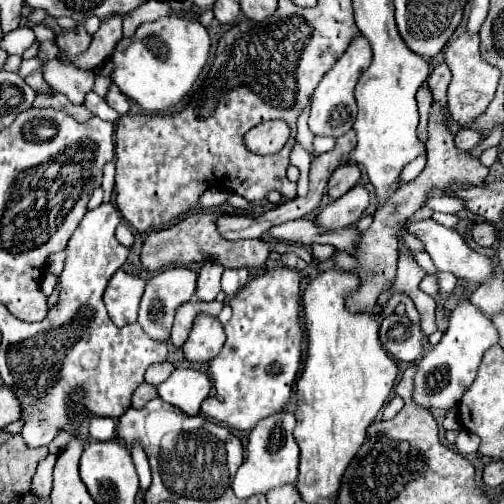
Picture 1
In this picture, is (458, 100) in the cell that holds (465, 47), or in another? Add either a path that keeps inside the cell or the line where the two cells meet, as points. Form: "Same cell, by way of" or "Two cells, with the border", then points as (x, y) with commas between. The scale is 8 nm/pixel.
Same cell, by way of (461, 75)

